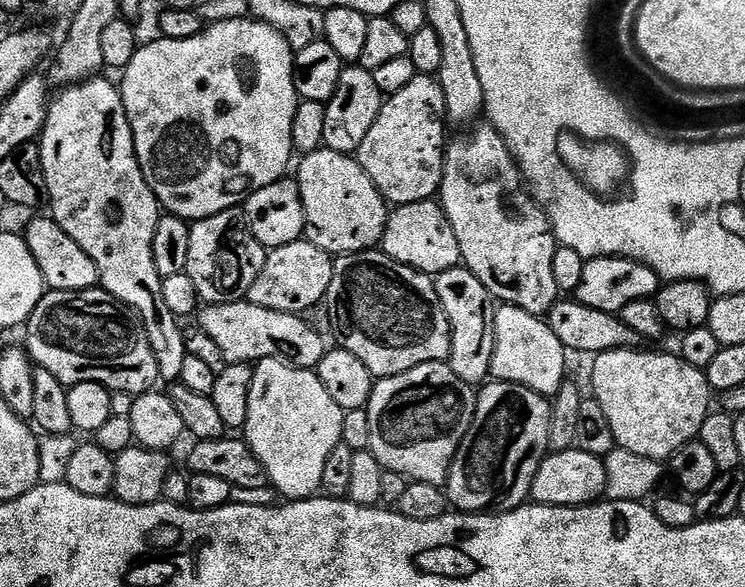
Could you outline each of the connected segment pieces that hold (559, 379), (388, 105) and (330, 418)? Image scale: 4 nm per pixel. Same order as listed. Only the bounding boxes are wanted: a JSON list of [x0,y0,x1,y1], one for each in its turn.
[[488,304,566,398],[358,74,446,205],[242,360,344,501]]

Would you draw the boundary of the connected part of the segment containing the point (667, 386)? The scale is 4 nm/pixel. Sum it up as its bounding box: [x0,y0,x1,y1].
[591,348,710,462]

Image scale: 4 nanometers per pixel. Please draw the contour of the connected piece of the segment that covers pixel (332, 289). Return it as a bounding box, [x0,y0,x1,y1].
[323,250,452,378]

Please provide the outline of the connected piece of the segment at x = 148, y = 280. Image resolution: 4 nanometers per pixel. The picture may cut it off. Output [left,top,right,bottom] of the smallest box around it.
[38,76,189,382]

